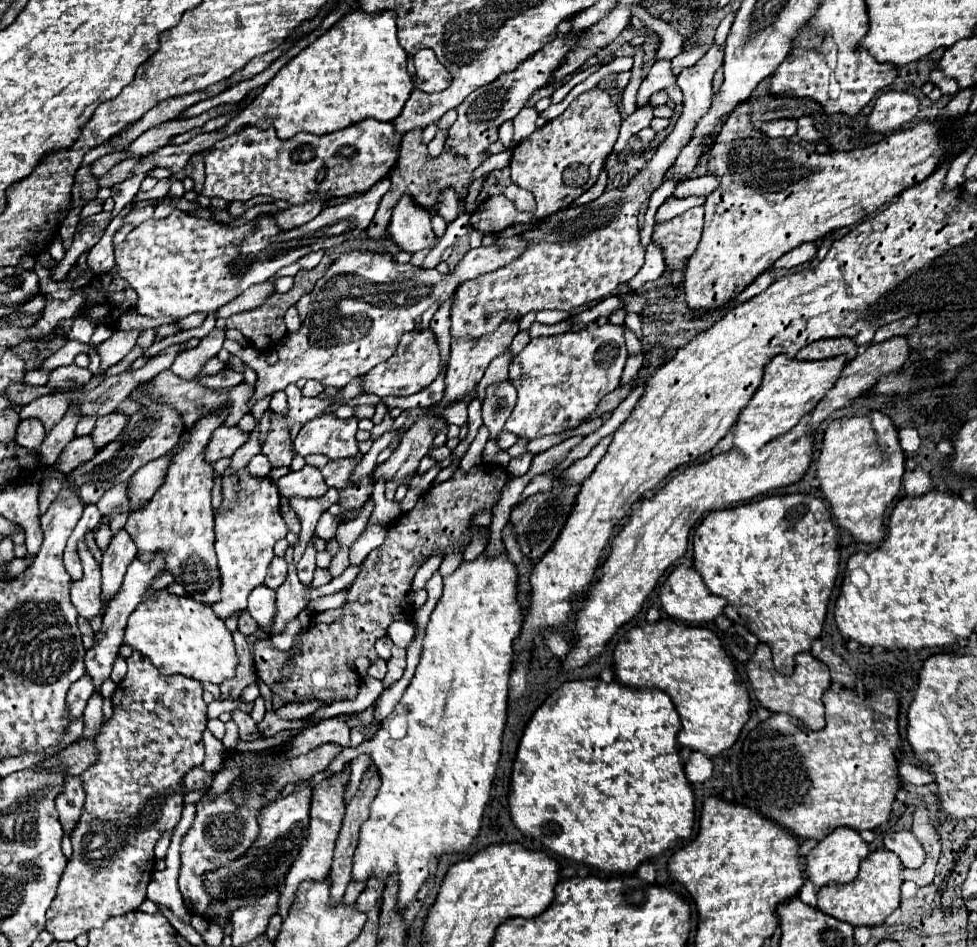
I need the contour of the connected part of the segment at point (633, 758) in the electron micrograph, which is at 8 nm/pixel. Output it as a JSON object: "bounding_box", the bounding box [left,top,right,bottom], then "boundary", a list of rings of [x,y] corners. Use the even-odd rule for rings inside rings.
{"bounding_box":[508,679,694,873],"boundary":[[[578,679],[578,681],[564,683],[542,703],[542,707],[538,707],[528,727],[524,729],[524,737],[520,741],[516,761],[514,761],[512,787],[508,795],[514,825],[522,833],[528,833],[532,839],[540,841],[554,855],[596,867],[604,873],[634,873],[638,865],[642,865],[644,861],[660,855],[662,851],[674,847],[680,839],[686,839],[692,835],[694,791],[686,779],[684,765],[678,755],[678,741],[676,741],[678,731],[680,731],[680,717],[676,713],[672,699],[662,689],[632,689],[632,687],[620,685],[620,681],[606,683],[602,679]]]}

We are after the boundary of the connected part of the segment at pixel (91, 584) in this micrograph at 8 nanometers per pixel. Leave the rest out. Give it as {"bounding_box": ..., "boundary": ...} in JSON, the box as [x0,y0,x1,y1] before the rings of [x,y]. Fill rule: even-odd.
{"bounding_box":[72,539,100,619],"boundary":[[[86,539],[78,541],[78,555],[84,567],[84,579],[72,583],[72,603],[80,617],[92,619],[100,613],[100,565],[94,561]]]}

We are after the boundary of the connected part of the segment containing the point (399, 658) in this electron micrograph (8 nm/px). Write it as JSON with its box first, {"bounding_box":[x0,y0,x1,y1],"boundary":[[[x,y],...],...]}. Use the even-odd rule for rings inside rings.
{"bounding_box":[382,647,406,689],"boundary":[[[392,647],[392,657],[388,659],[388,673],[386,677],[382,679],[384,687],[388,689],[390,685],[394,685],[402,673],[406,669],[406,649],[400,649],[400,647]]]}

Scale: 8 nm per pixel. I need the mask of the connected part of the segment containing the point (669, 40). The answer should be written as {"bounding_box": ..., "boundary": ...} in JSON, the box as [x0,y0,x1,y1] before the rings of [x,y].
{"bounding_box":[632,5,686,59],"boundary":[[[636,5],[636,7],[632,9],[632,13],[638,15],[640,21],[642,21],[646,27],[652,27],[654,31],[658,31],[658,35],[660,35],[660,49],[658,49],[658,53],[656,53],[656,59],[674,59],[678,53],[682,53],[682,41],[686,41],[684,35],[676,33],[676,31],[674,31],[668,23],[664,23],[662,19],[652,17],[652,15],[650,15],[644,7],[640,7],[640,5]]]}

